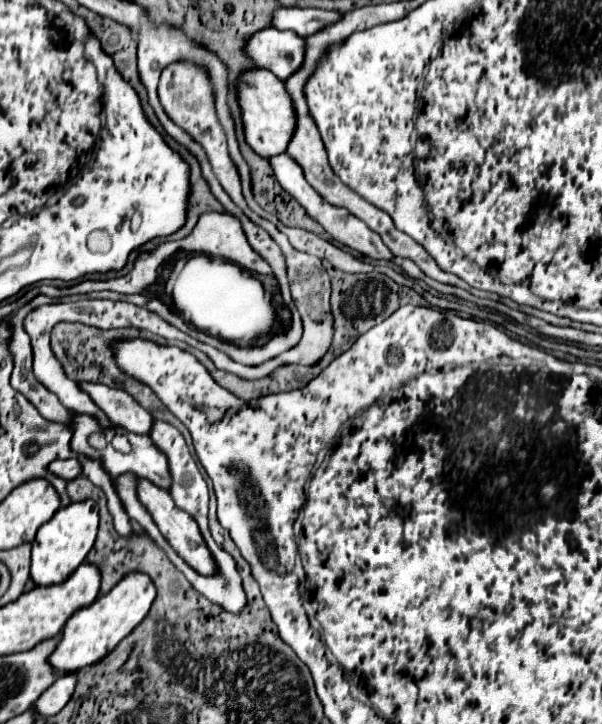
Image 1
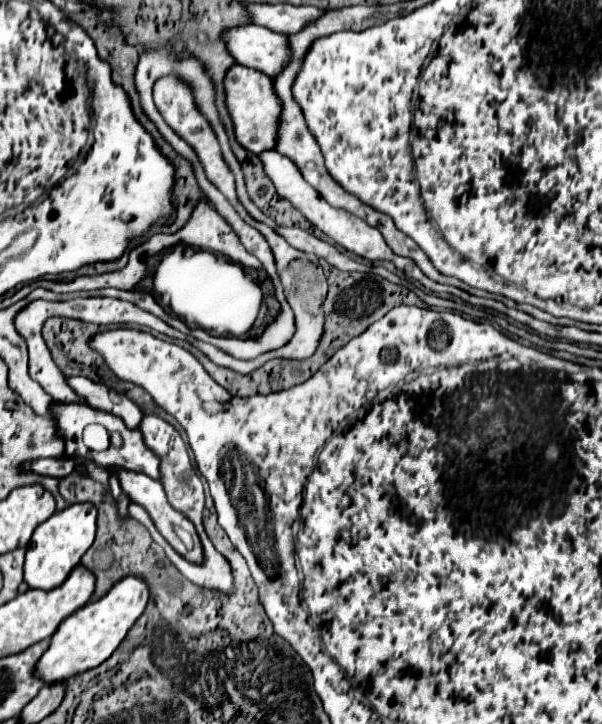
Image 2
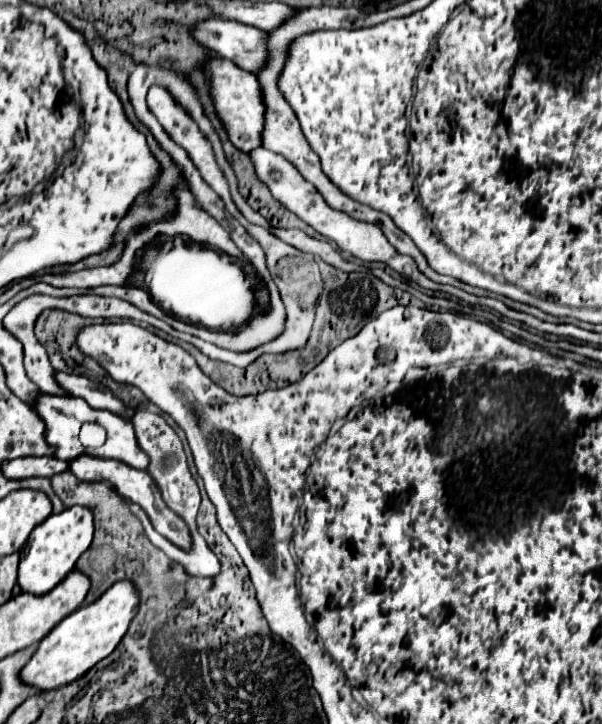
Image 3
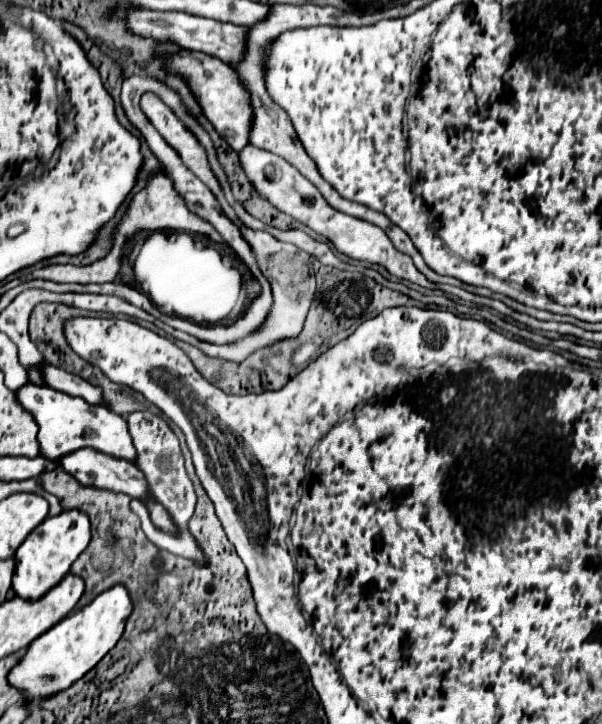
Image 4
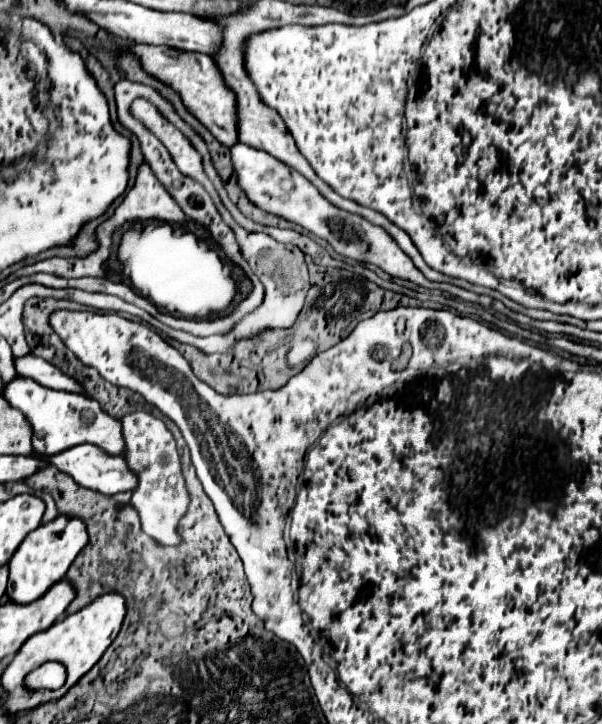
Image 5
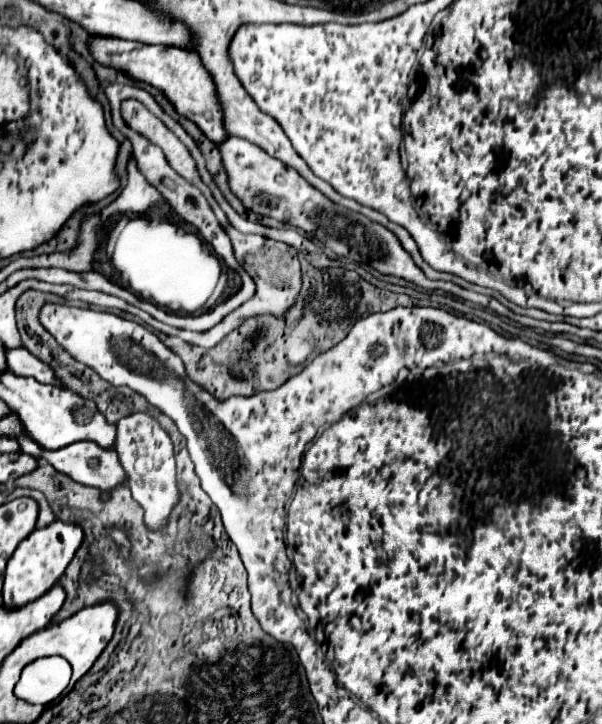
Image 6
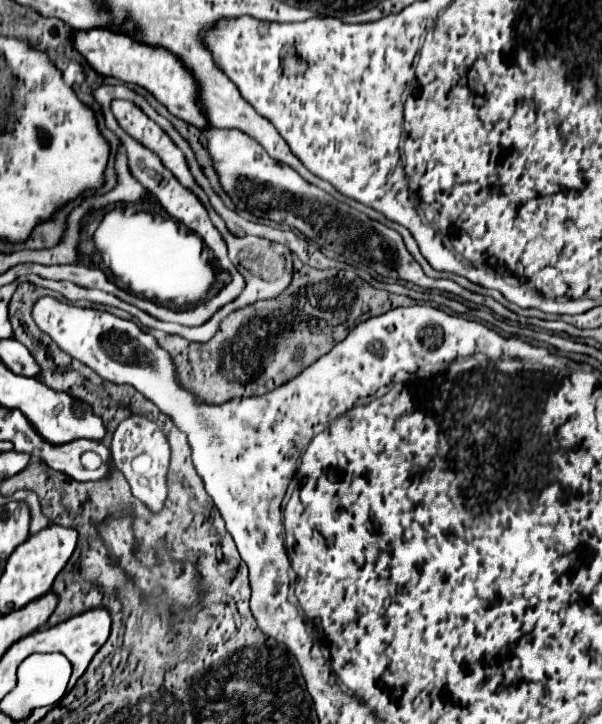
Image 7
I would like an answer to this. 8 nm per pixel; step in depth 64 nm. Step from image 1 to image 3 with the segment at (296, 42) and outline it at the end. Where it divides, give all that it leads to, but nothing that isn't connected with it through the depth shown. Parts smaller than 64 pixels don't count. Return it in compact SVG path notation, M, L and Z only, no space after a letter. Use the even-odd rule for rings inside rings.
M214 18L200 22L192 34L202 46L254 74L262 72L268 64L268 56L264 54L264 30L260 28Z

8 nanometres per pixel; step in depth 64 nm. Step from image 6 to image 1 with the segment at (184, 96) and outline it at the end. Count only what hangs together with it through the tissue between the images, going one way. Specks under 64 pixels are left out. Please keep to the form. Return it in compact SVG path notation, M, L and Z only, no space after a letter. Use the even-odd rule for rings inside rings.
M250 70L238 82L242 120L246 130L246 142L252 150L264 158L284 154L288 150L288 140L292 140L292 128L296 128L296 110L284 88L284 82L278 76L272 76L268 70Z

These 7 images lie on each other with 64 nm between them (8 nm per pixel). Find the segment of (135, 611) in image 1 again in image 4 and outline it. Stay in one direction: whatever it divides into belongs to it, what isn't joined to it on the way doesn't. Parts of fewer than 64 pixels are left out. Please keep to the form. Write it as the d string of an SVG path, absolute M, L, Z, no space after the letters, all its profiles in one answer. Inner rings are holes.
M122 584L112 586L110 590L102 592L94 602L68 614L64 620L60 620L60 624L38 636L38 640L32 642L32 646L20 660L20 664L16 664L8 674L8 682L20 692L26 692L30 700L36 696L52 696L60 690L66 690L88 670L92 670L116 646L132 610L134 606L128 590Z

